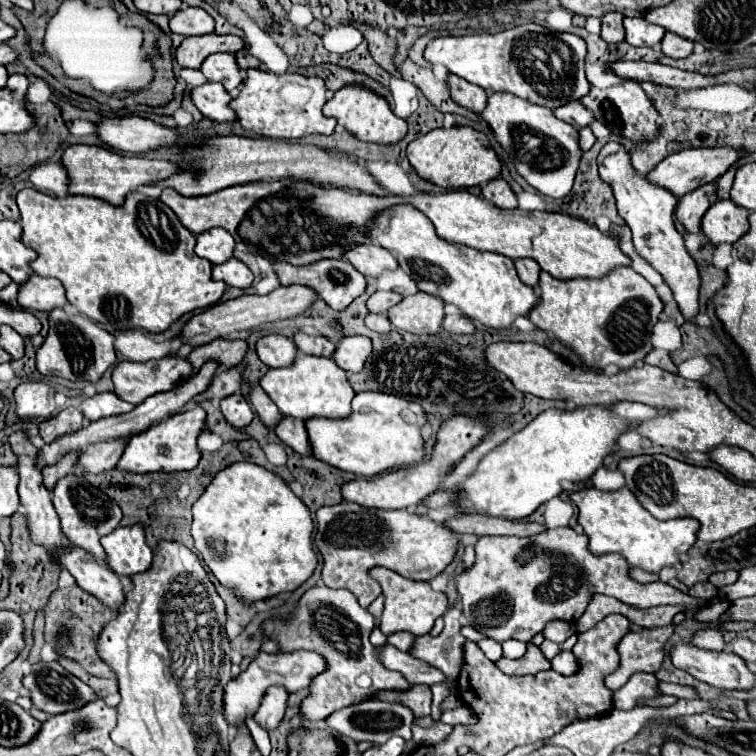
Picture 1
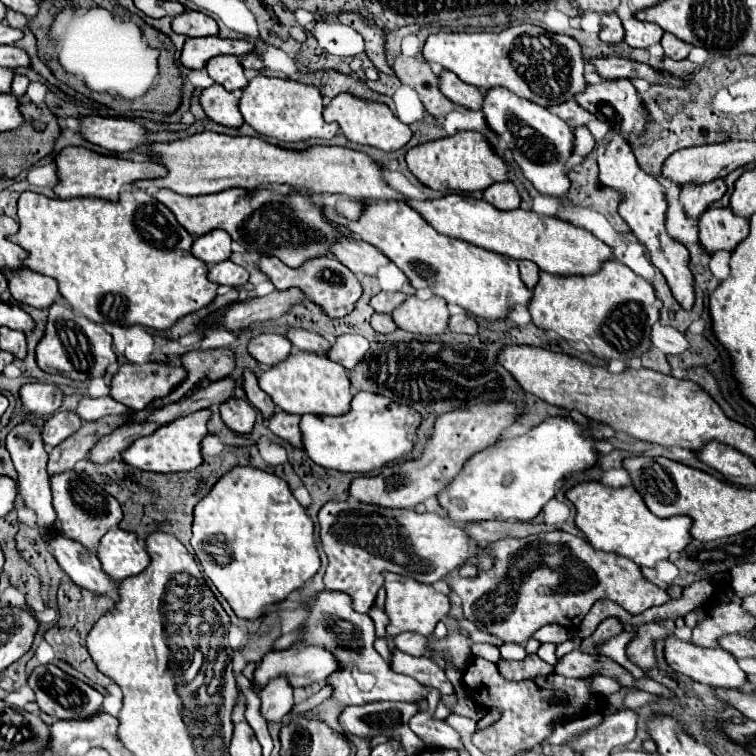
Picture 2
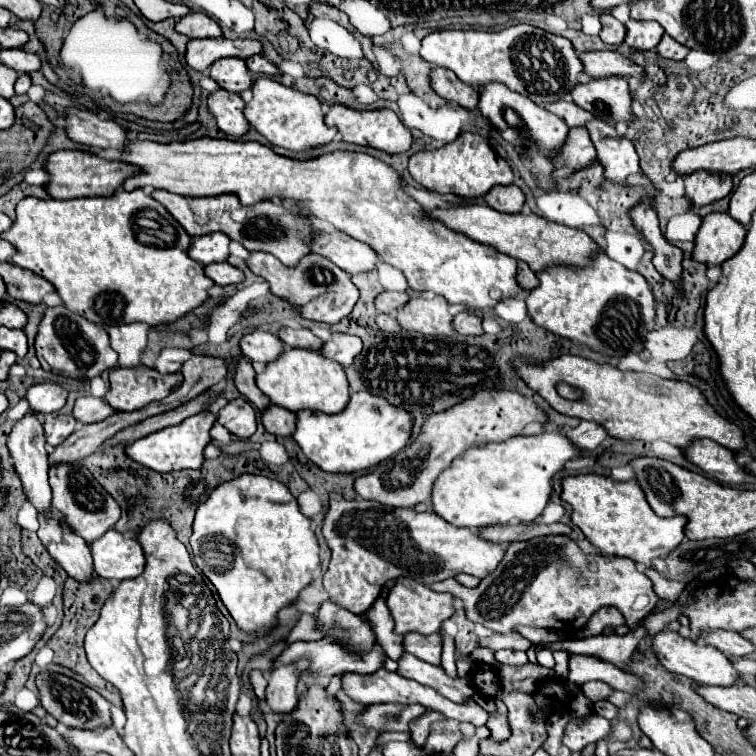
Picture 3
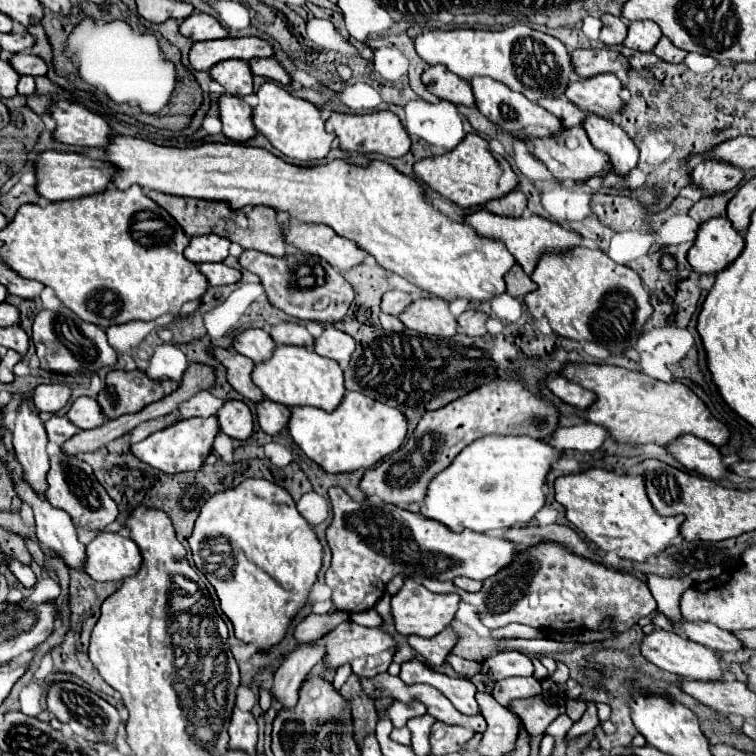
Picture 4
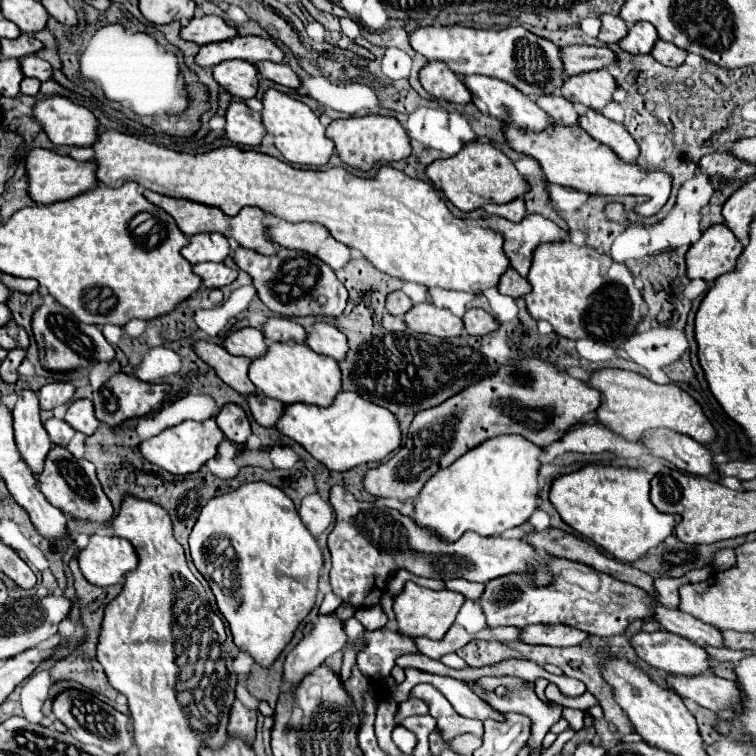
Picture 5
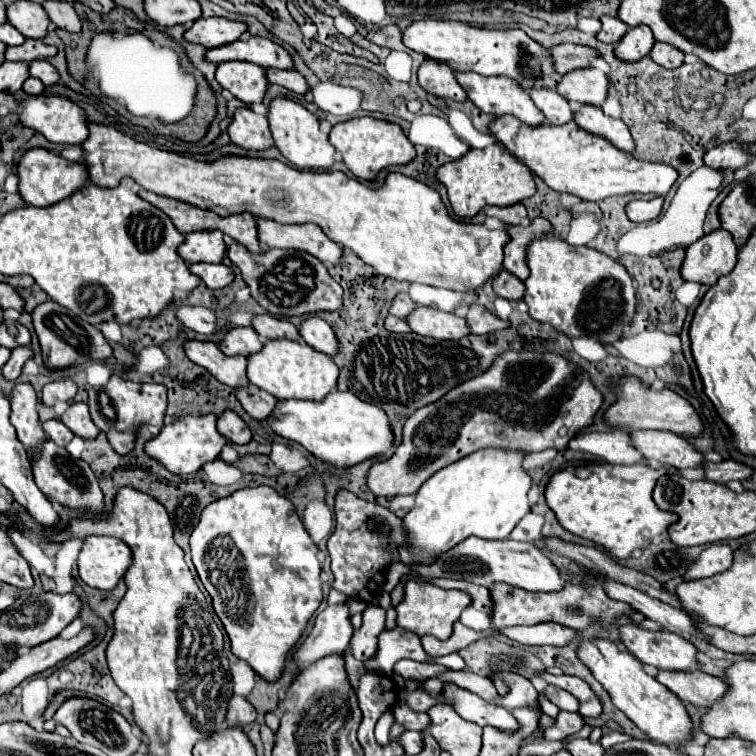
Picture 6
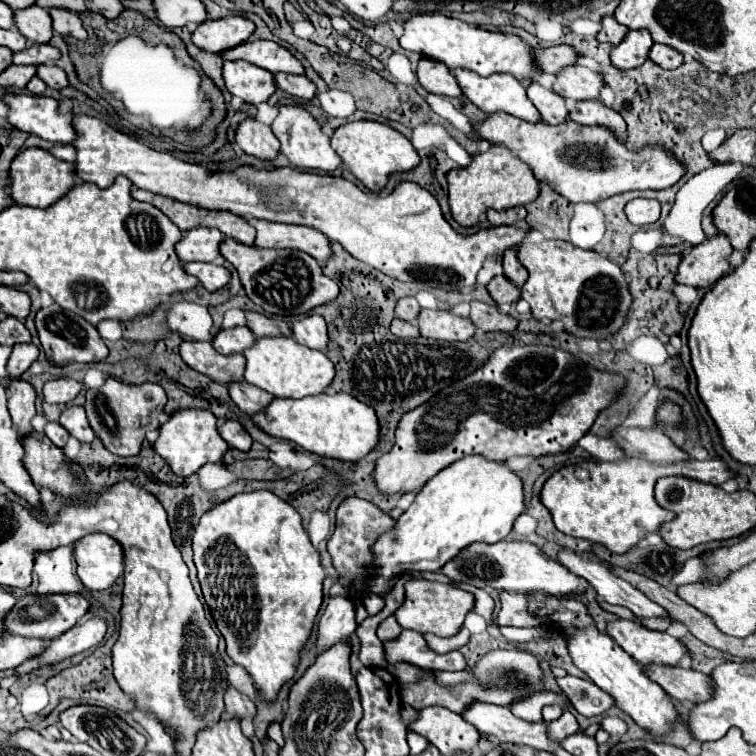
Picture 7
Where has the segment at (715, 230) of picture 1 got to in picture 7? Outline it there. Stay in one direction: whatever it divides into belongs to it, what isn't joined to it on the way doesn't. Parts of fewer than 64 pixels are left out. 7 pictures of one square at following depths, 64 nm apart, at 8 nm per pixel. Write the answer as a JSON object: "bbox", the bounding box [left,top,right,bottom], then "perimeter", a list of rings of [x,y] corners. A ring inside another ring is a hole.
{"bbox":[674,234,732,288],"perimeter":[[[718,234],[714,238],[708,238],[704,244],[694,246],[678,266],[678,272],[674,276],[676,284],[694,288],[714,286],[714,282],[730,270],[726,262],[730,252],[732,246],[724,234]]]}

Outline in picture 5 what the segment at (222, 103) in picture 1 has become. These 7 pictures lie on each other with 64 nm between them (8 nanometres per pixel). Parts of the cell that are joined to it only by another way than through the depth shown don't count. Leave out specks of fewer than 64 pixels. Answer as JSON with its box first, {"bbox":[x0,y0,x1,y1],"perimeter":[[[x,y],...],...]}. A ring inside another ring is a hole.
{"bbox":[226,100,266,146],"perimeter":[[[234,100],[226,112],[226,138],[240,146],[260,146],[266,136],[262,116],[250,110],[244,102]]]}

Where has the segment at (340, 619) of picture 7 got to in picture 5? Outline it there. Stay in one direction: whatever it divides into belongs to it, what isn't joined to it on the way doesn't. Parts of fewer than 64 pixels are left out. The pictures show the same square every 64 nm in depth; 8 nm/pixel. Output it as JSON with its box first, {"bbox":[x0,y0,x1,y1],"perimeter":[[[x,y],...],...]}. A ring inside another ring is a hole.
{"bbox":[284,614,348,686],"perimeter":[[[318,614],[312,630],[286,656],[284,682],[292,686],[300,682],[304,672],[320,666],[334,652],[340,652],[346,640],[348,636],[344,632],[344,622],[336,614]]]}

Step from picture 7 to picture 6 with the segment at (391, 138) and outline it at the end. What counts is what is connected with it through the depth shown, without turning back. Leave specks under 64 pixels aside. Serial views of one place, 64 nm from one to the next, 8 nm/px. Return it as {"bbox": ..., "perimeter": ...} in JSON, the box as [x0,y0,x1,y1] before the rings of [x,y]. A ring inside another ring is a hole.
{"bbox":[330,116,416,182],"perimeter":[[[370,116],[336,124],[330,132],[330,142],[336,148],[336,152],[340,154],[342,162],[348,166],[348,170],[356,178],[364,178],[368,182],[376,180],[378,172],[384,168],[394,166],[394,164],[408,164],[416,158],[416,150],[400,126],[392,122],[370,118]]]}

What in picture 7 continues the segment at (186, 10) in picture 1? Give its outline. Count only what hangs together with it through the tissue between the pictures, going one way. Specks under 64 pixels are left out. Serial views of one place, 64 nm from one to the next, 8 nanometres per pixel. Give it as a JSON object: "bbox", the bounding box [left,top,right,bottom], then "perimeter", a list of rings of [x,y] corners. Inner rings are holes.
{"bbox":[192,16,256,54],"perimeter":[[[226,16],[220,20],[206,20],[192,34],[192,42],[212,54],[222,54],[250,40],[256,26],[244,16]]]}

